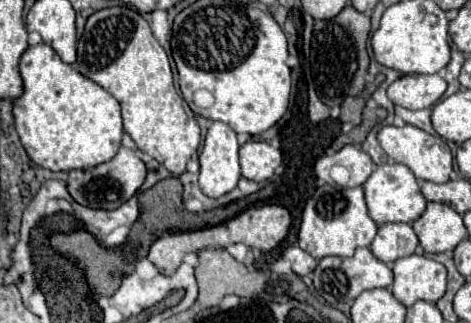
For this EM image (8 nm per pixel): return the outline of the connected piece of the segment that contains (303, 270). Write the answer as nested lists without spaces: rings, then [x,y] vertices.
[[[289,246],[289,248],[283,252],[283,258],[293,264],[293,272],[299,274],[299,276],[311,274],[311,272],[315,270],[315,266],[317,266],[317,260],[315,260],[311,254],[303,252],[299,246]]]

